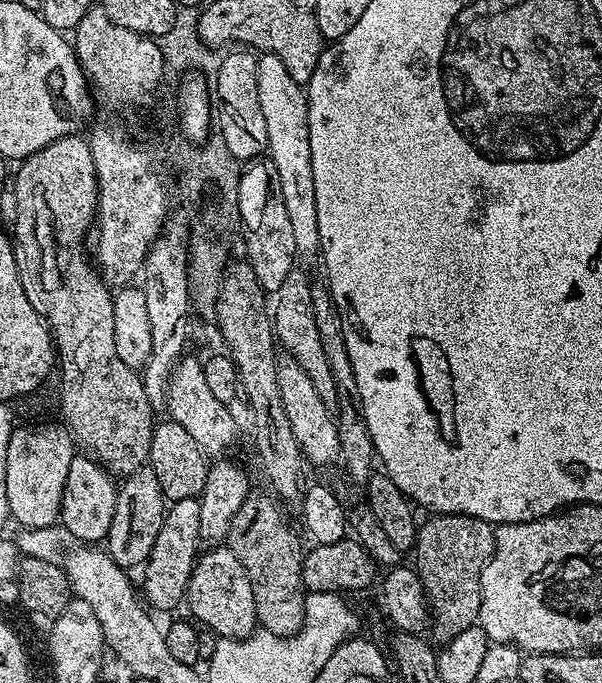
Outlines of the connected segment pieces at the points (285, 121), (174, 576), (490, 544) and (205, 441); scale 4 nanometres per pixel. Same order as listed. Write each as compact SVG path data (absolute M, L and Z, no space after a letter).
M269 52L257 59L258 66L258 103L262 105L262 119L266 122L268 139L267 159L274 162L278 170L278 182L282 186L282 198L286 202L286 215L290 217L290 227L294 229L294 246L301 261L317 259L320 256L320 239L318 238L318 206L314 198L314 170L310 158L310 126L308 125L308 93L282 66L282 58Z
M194 497L182 498L181 501L174 501L167 505L162 530L158 530L154 550L150 550L150 558L147 564L143 565L144 592L142 588L142 596L147 607L157 613L159 613L158 611L172 612L179 604L181 607L185 603L190 574L202 548L200 531L198 530L199 505L199 499Z
M432 514L416 533L414 567L428 599L433 641L447 642L480 619L482 570L496 548L493 525L466 514Z
M186 356L176 364L168 383L165 409L169 419L184 427L205 455L214 458L225 455L238 436L238 424L230 412L231 407L220 403L207 388L203 363L199 359Z

